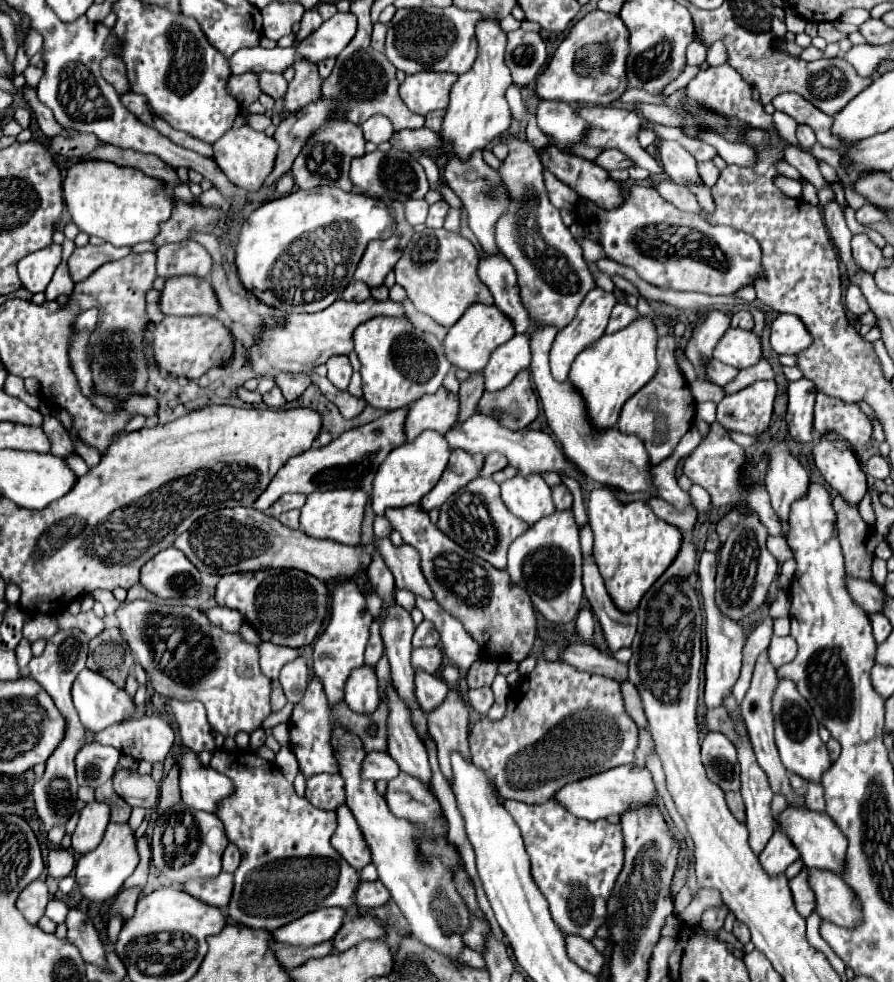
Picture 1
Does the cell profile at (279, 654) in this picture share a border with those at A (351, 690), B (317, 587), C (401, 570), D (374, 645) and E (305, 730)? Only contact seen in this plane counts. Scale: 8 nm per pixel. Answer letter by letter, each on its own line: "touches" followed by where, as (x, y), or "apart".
A: apart
B: touches (283, 645)
C: apart
D: apart
E: apart

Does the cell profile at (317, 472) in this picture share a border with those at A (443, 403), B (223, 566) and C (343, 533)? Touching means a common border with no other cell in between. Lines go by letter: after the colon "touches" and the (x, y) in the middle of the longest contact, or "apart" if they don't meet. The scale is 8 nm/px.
A: touches (403, 424)
B: touches (258, 510)
C: touches (340, 488)

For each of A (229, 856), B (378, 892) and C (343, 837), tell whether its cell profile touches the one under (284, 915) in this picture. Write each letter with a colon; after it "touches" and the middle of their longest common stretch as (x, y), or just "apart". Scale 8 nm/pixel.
A: touches (240, 852)
B: touches (355, 893)
C: touches (335, 848)

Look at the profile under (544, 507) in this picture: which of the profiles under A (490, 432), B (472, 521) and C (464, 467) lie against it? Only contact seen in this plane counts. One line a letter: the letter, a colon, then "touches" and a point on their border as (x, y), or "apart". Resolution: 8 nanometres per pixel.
A: touches (529, 474)
B: touches (510, 510)
C: apart

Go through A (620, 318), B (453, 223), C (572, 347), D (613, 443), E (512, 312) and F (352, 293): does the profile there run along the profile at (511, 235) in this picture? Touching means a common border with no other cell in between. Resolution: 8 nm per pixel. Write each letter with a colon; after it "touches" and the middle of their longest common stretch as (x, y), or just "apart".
A: apart
B: apart
C: touches (576, 308)
D: touches (546, 324)
E: touches (518, 286)
F: apart

